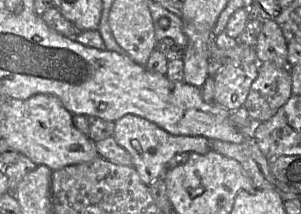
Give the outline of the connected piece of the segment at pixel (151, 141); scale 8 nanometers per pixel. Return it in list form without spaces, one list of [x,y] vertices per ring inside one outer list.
[[[127,114],[114,122],[113,138],[132,157],[132,166],[138,172],[142,182],[148,186],[160,177],[164,177],[170,159],[183,152],[206,154],[211,150],[210,141],[203,136],[174,135],[168,133],[153,122]]]

